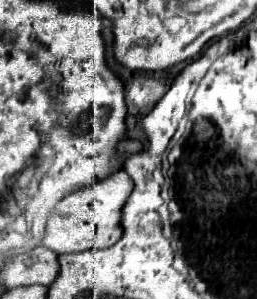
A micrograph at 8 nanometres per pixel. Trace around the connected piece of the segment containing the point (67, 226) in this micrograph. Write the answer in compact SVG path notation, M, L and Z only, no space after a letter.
M119 170L105 180L99 180L83 190L71 192L49 214L47 230L41 246L57 254L71 254L91 248L109 248L121 238L119 216L121 216L121 206L129 198L131 186L133 182L129 180L129 176L125 176L125 172Z

